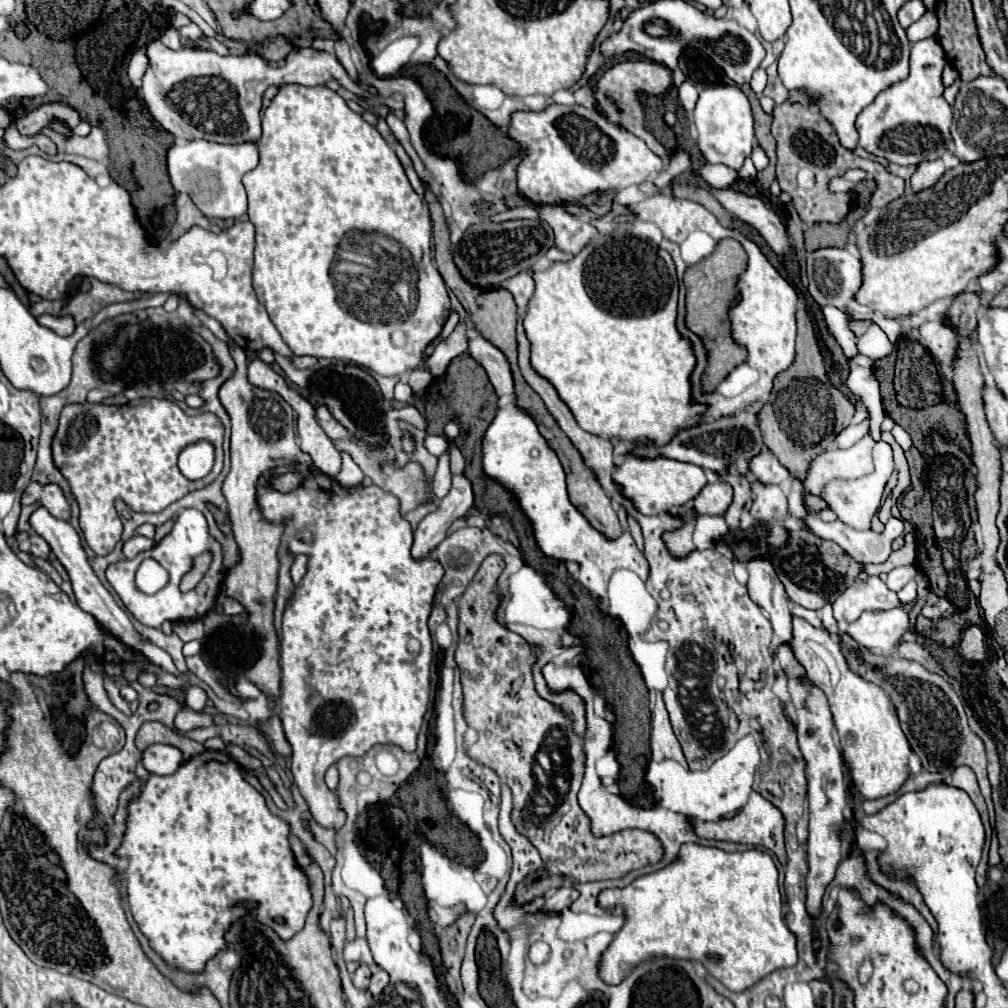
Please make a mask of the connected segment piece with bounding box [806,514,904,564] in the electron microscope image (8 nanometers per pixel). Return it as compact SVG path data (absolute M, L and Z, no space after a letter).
M818 514L808 516L810 530L824 540L836 542L842 550L846 550L854 560L862 564L882 564L892 554L892 540L904 532L904 522L900 518L890 518L886 522L886 528L882 534L870 534L870 532L858 532L844 522L822 522Z

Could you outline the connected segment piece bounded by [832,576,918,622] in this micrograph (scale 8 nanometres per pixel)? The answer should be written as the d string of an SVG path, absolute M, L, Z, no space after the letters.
M870 576L868 582L856 582L850 588L846 588L832 604L832 610L836 620L854 622L862 612L870 612L870 610L904 608L906 612L910 612L916 606L916 602L918 600L910 604L900 602L898 594L888 590L878 576Z

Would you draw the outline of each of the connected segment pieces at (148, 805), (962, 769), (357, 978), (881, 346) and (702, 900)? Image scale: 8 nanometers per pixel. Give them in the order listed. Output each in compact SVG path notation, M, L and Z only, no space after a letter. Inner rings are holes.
M204 750L198 756L192 756L190 760L182 762L182 766L178 766L178 770L170 776L158 776L158 774L150 774L150 778L146 780L146 784L142 786L140 794L136 798L132 798L128 802L128 814L126 814L126 832L122 836L122 844L120 848L114 852L118 858L126 858L128 860L128 868L124 872L120 872L122 880L126 880L126 894L128 894L128 906L132 910L132 916L140 928L140 932L148 938L150 946L154 952L160 954L160 958L174 970L184 970L184 972L192 972L192 974L200 974L204 972L208 960L212 960L218 952L228 948L226 942L226 932L230 930L230 926L244 918L250 910L256 912L262 918L274 918L274 916L282 916L286 920L286 926L304 926L306 914L312 908L312 894L310 894L310 880L306 878L306 874L302 872L302 868L296 864L292 848L290 848L290 824L286 820L282 820L280 816L274 816L268 806L264 796L250 786L244 776L242 776L242 768L240 764L226 752L220 750ZM242 902L254 902L254 908L244 908Z
M958 766L954 768L952 772L952 784L962 788L964 792L968 792L968 796L972 798L974 806L978 808L978 812L988 812L986 810L986 802L980 794L980 788L978 788L978 782L976 782L976 774L968 768L968 766Z
M360 964L358 970L352 974L352 982L354 982L354 986L360 988L360 990L366 990L368 984L370 984L370 974L372 974L370 968L368 968L366 964Z
M872 322L872 324L868 326L868 330L866 330L866 334L862 334L860 340L858 340L858 350L860 350L860 354L870 356L872 360L880 360L880 358L888 356L888 354L892 352L892 348L894 348L894 346L892 346L892 342L888 340L886 332L884 332L876 322Z
M684 844L680 856L670 866L634 880L622 890L604 890L598 898L600 906L622 906L628 916L620 932L602 956L600 976L608 984L618 984L624 978L620 968L626 962L630 968L654 956L698 960L732 992L744 992L778 968L796 964L796 934L788 930L782 916L782 896L778 888L778 870L774 860L762 850L724 852L700 844Z

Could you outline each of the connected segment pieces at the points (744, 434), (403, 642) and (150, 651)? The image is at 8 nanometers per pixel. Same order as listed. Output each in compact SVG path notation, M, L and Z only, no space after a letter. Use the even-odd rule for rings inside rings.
M742 410L732 416L712 418L706 424L698 424L694 428L682 430L664 448L654 448L654 446L640 446L640 448L634 446L632 448L632 452L638 456L646 456L646 458L666 456L666 458L674 458L674 460L682 460L682 462L692 462L696 466L714 470L718 474L724 474L734 466L740 476L750 474L750 458L754 458L754 454L758 454L758 450L764 450L764 438L762 438L762 430L758 430L758 412L756 410L754 412ZM742 452L748 454L748 464L738 464L738 458L742 456Z
M266 474L264 478L260 478L258 484L258 502L262 508L262 514L266 516L266 520L270 522L280 522L280 520L288 520L286 522L286 530L284 530L284 540L288 544L288 548L294 554L308 554L308 572L302 578L302 582L294 588L294 596L290 606L284 612L282 618L282 642L280 642L280 668L282 668L282 680L280 680L280 720L282 720L282 728L286 734L286 740L292 746L292 756L290 756L290 770L294 776L294 782L300 790L300 794L304 796L314 820L330 830L340 830L346 822L346 812L340 806L338 794L330 792L326 782L324 782L324 774L326 770L336 764L340 758L344 756L364 756L372 746L376 744L394 744L398 748L402 748L404 752L414 752L416 750L416 738L426 714L426 706L428 706L428 692L430 692L430 660L432 660L432 638L430 638L430 630L428 630L428 616L430 616L430 606L432 606L432 598L436 592L438 582L442 580L442 566L436 562L434 556L422 558L422 560L412 560L410 556L410 546L412 546L412 528L410 524L400 516L398 510L398 498L380 490L374 484L360 484L356 488L344 488L340 486L332 476L326 474L312 474L308 478L304 478L304 482L288 492L288 494L280 494L276 492L270 484L270 474ZM302 530L310 530L312 532L312 540L304 542L300 538Z
M38 508L38 510L30 516L30 524L32 524L32 528L36 530L36 534L40 534L40 536L50 544L52 552L56 554L56 558L58 558L58 560L62 562L62 566L68 570L68 576L70 576L70 582L72 582L72 588L74 588L74 596L76 596L78 606L80 606L84 612L92 614L100 624L104 624L104 626L106 626L114 636L118 636L124 644L128 644L128 646L140 650L150 662L158 664L158 666L162 666L162 662L164 662L164 666L166 666L168 672L180 676L180 672L178 672L176 666L172 664L170 654L164 652L162 648L158 648L158 646L154 646L154 644L142 640L142 636L132 628L132 624L130 624L126 612L114 602L114 598L110 596L110 592L108 592L108 590L100 584L100 580L94 576L90 564L88 564L88 556L86 556L86 552L84 552L84 548L82 548L82 544L80 544L78 532L76 532L66 520L54 518L46 508Z

